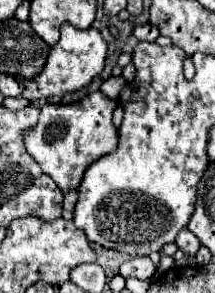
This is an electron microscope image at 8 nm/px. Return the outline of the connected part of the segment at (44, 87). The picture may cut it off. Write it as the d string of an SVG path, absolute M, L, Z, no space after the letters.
M62 24L60 28L60 40L56 46L50 48L48 60L44 70L30 80L24 80L24 92L22 96L28 100L38 100L38 98L48 98L48 96L62 96L66 92L80 90L86 86L94 76L98 76L104 68L106 60L106 42L100 36L98 30L88 28L88 30L78 30L72 24Z

